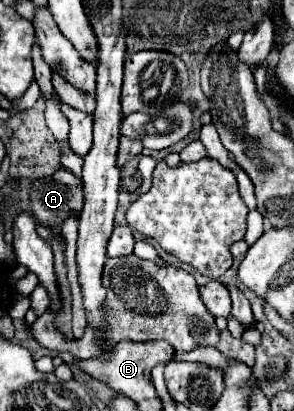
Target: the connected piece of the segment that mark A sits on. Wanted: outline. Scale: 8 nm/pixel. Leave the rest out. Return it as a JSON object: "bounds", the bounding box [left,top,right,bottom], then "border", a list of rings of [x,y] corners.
{"bounds":[29,167,85,227],"border":[[[61,167],[31,183],[29,199],[33,217],[45,227],[61,227],[71,213],[81,215],[85,203],[83,195],[83,181],[73,171]]]}

